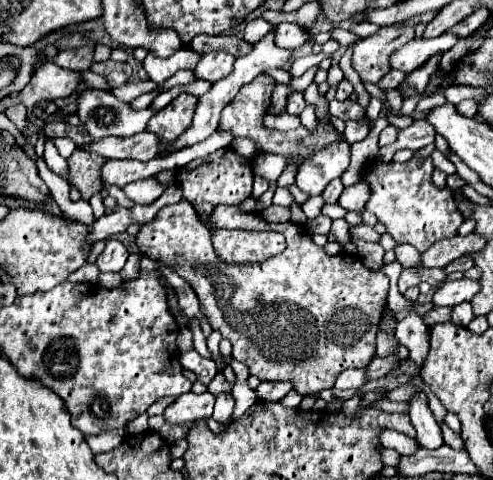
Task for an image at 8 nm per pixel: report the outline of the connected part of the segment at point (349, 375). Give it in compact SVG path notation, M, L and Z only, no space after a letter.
M349 369L343 375L339 375L339 379L335 383L335 389L339 389L339 391L359 389L359 387L363 387L365 379L367 379L367 371L365 369Z

